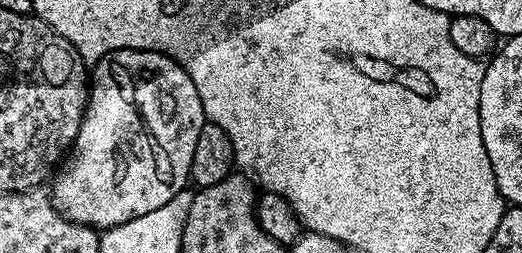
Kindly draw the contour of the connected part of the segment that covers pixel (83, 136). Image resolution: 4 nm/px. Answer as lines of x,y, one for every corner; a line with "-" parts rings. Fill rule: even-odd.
116,49
108,53
95,62
90,73
88,104
70,153
72,161
65,160
59,166
56,182
54,177
50,185
56,210
68,220
90,225
97,231
113,229
138,215
158,211
189,184
194,147
198,147
204,124
198,87
194,87
194,79
175,59
152,49

